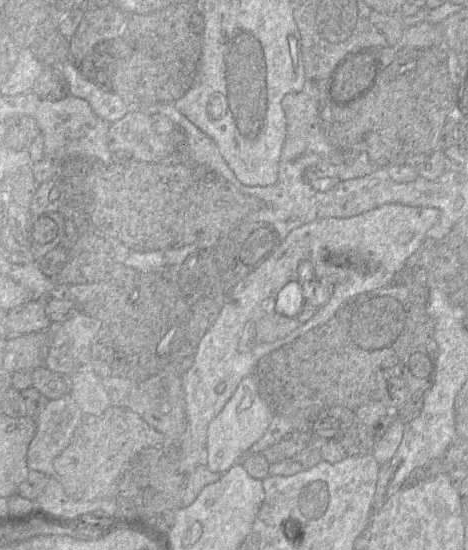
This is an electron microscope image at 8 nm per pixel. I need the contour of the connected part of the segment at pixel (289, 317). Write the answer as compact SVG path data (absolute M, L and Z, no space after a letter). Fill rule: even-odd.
M386 203L349 218L323 218L304 224L293 229L276 250L255 270L238 282L230 290L221 312L211 328L206 332L199 342L195 354L194 362L190 369L181 376L186 404L186 431L179 441L180 449L180 471L190 473L200 464L207 465L206 439L210 422L221 412L226 403L236 391L242 379L253 375L253 371L259 360L268 353L292 342L309 330L326 323L337 311L337 309L351 298L373 290L383 288L392 284L395 274L402 268L406 260L420 247L427 237L428 231L438 222L440 211L433 207L409 206L402 203Z

